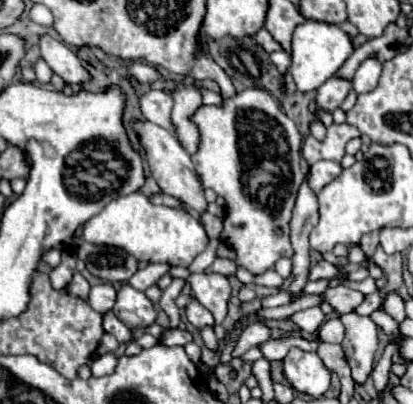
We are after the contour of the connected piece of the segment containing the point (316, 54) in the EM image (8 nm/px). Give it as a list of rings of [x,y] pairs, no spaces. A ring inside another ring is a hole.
[[[306,20],[302,26],[296,26],[292,36],[292,66],[290,72],[294,76],[294,82],[298,90],[310,92],[318,90],[328,78],[332,78],[338,68],[344,64],[344,60],[352,54],[354,46],[344,30],[340,30],[334,24],[324,24],[316,20]]]

